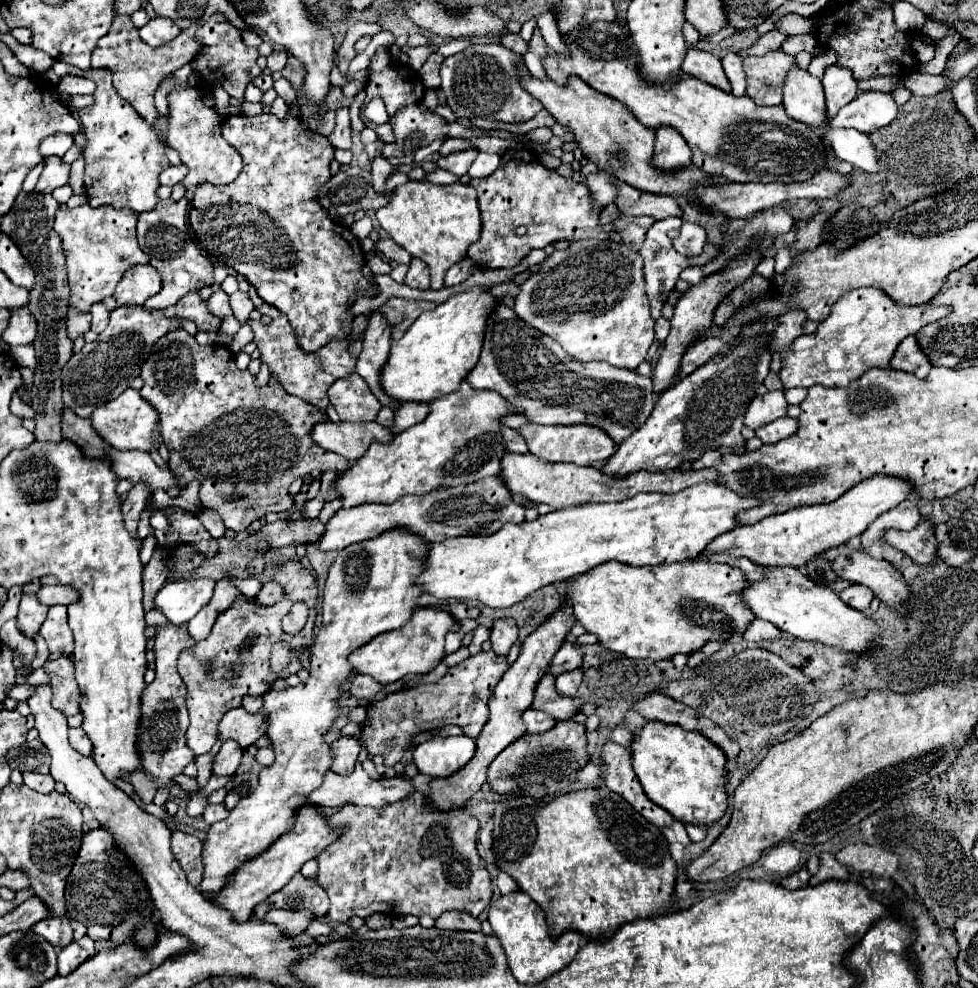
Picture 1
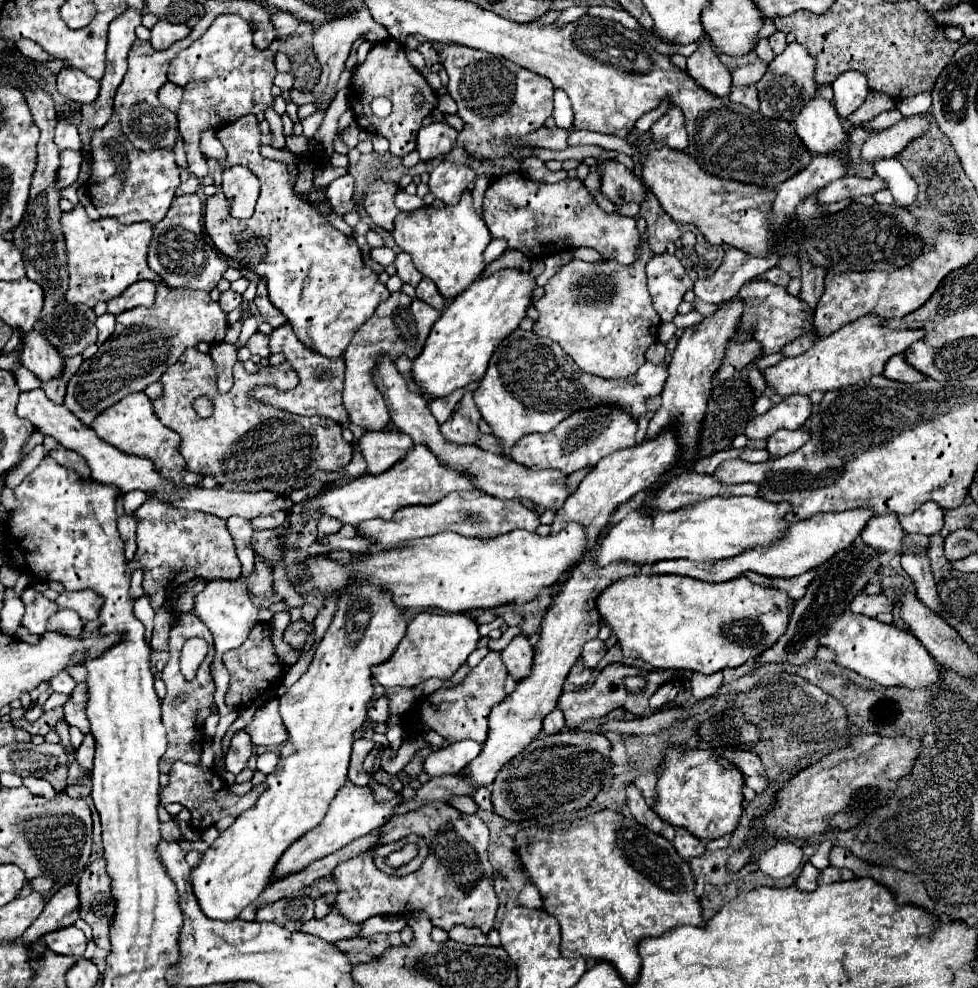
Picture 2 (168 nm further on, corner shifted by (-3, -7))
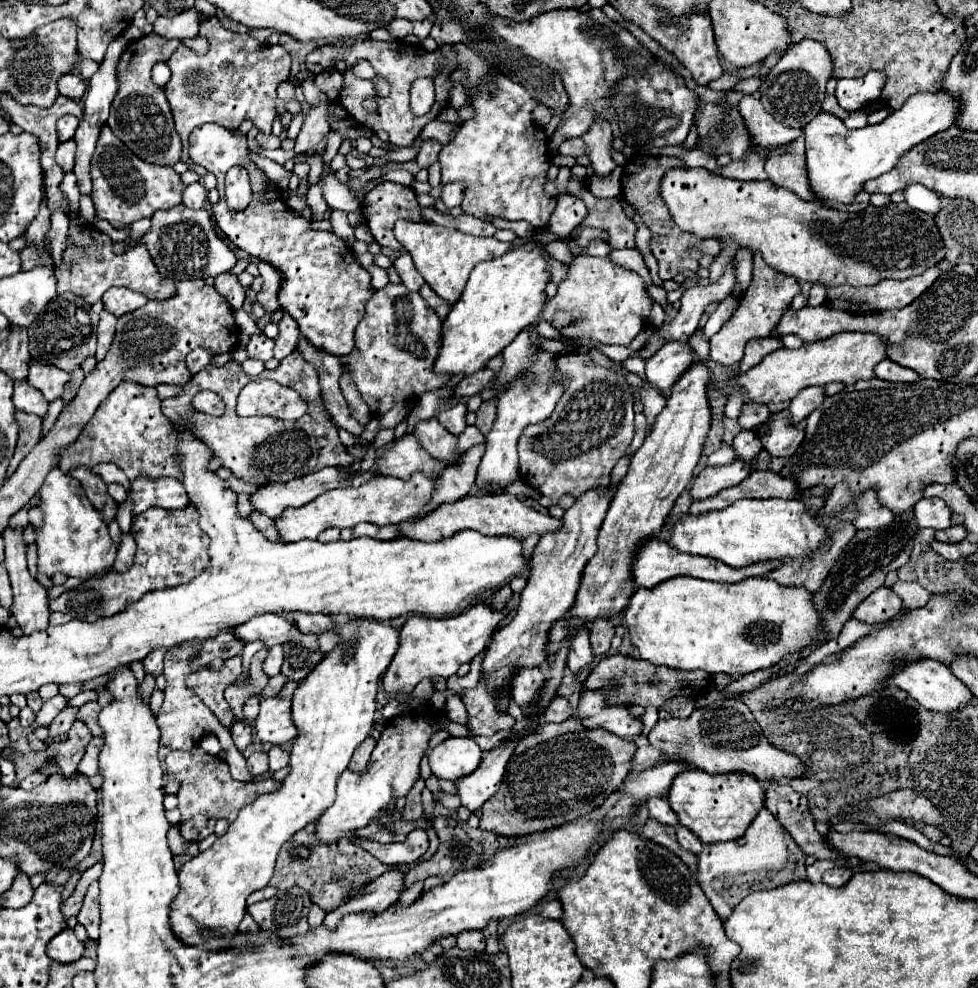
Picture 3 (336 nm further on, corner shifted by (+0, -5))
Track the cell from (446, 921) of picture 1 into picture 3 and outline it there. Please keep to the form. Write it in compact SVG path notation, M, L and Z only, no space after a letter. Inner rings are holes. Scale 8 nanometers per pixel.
M463 932L457 936L457 946L463 950L483 952L485 950L485 938L481 932Z

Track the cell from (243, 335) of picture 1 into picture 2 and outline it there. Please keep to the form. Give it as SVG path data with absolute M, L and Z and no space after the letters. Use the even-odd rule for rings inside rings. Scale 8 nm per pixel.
M252 334L250 340L246 342L246 348L252 352L252 354L258 354L262 358L268 358L270 356L270 350L268 350L268 336L266 334Z

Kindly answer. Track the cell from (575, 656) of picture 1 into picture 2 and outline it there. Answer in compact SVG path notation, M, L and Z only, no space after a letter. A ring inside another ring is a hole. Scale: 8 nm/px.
M594 638L594 640L590 640L590 642L586 642L586 644L582 646L580 660L582 660L582 664L584 664L586 668L596 668L596 664L602 660L604 652L606 652L604 642L598 640L598 638Z

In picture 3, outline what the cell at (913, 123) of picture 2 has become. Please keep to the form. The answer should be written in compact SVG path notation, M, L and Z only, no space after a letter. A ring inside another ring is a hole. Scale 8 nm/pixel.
M947 90L913 94L907 98L903 108L893 110L883 122L875 126L865 126L861 130L847 130L843 120L831 114L817 114L803 130L807 144L807 176L811 178L811 190L819 198L827 198L839 204L851 204L855 196L863 190L867 180L873 180L889 172L897 160L911 150L915 144L927 140L929 136L947 130L957 122L959 98Z

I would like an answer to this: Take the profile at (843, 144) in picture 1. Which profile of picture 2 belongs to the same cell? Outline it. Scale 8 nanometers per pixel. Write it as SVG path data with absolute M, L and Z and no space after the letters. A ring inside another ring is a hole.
M882 158L874 162L874 172L884 180L886 188L892 192L894 200L902 206L910 206L916 200L916 182L906 174L904 166L896 158Z

